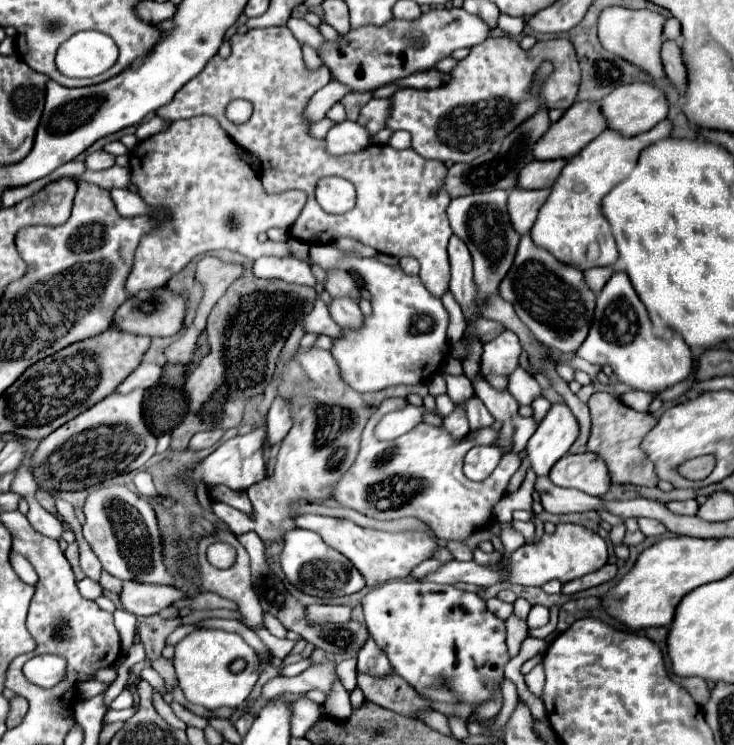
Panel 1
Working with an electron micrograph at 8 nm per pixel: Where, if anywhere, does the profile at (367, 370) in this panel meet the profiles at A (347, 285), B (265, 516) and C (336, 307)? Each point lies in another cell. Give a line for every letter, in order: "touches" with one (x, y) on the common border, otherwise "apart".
A: touches (337, 269)
B: touches (364, 392)
C: touches (354, 327)

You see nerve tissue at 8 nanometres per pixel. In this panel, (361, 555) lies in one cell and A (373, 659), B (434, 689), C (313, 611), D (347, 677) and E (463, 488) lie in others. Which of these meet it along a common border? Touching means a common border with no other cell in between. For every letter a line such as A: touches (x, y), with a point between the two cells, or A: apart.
A: apart
B: touches (379, 585)
C: apart
D: apart
E: touches (432, 532)

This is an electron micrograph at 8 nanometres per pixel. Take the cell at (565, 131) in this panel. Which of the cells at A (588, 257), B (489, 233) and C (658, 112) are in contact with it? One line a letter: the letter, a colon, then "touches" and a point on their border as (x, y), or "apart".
A: touches (586, 145)
B: apart
C: touches (602, 115)

